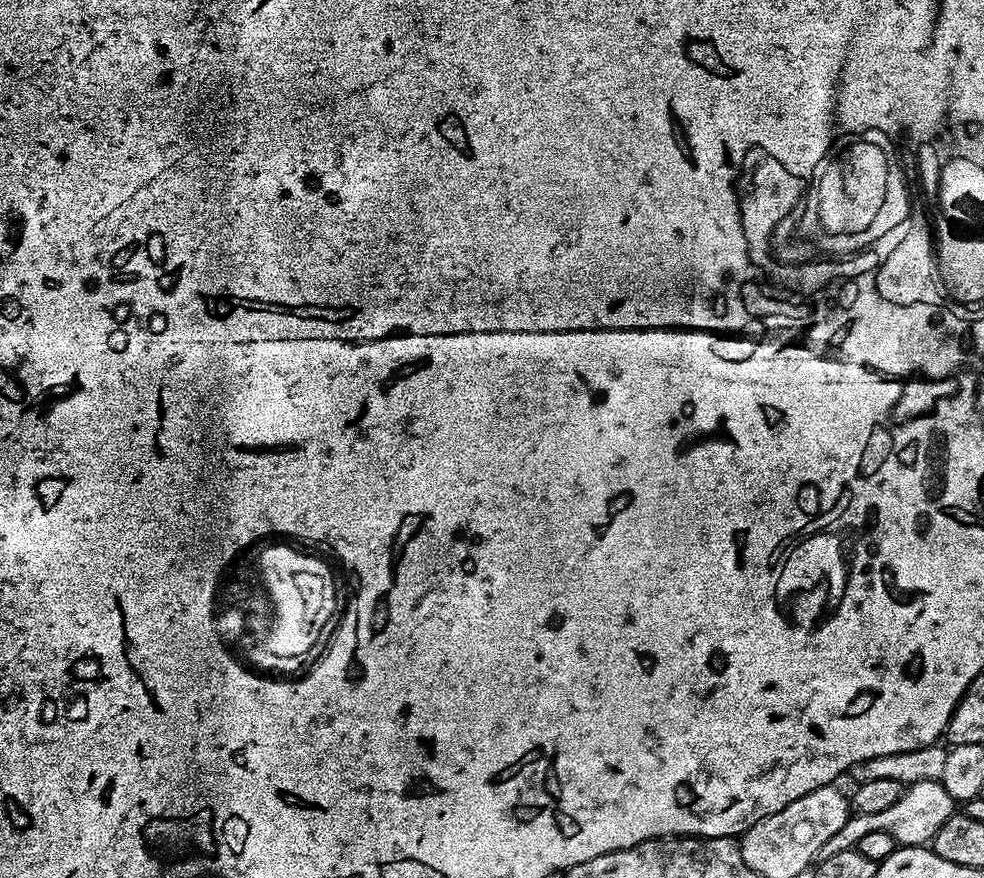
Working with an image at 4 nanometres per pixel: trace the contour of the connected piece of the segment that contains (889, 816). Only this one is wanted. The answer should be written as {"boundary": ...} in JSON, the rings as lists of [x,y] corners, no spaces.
{"boundary":[[[939,780],[914,782],[905,787],[902,798],[898,798],[898,802],[894,802],[894,806],[890,806],[889,809],[882,810],[879,814],[849,815],[846,826],[842,826],[842,830],[838,830],[838,834],[833,834],[822,845],[822,850],[818,850],[816,860],[825,860],[839,854],[841,850],[855,848],[858,838],[863,838],[874,830],[890,834],[890,838],[894,838],[900,846],[931,845],[934,834],[942,830],[942,822],[953,816],[957,808],[957,801],[952,799],[952,795],[945,790]]]}

